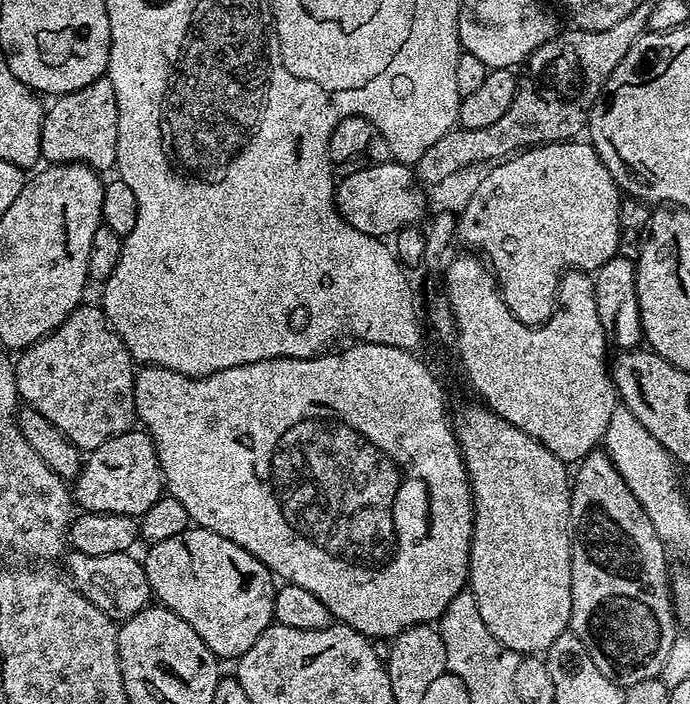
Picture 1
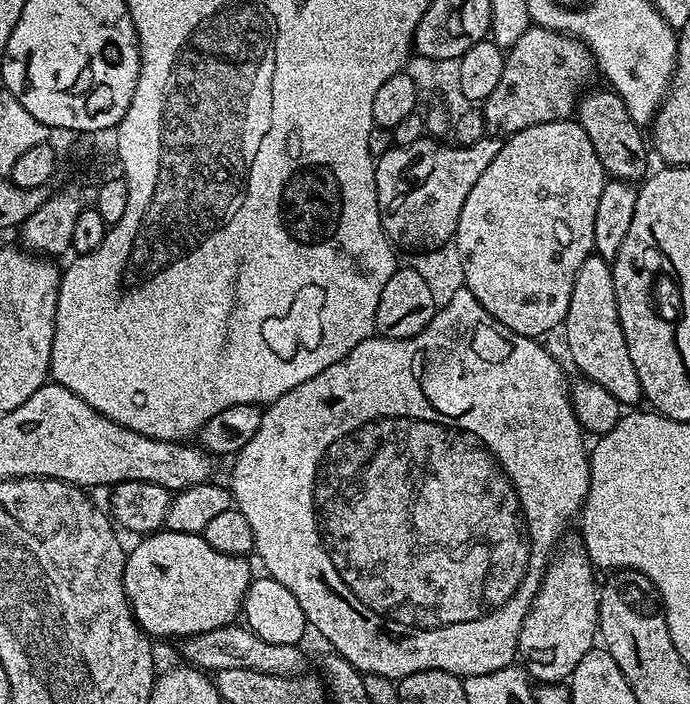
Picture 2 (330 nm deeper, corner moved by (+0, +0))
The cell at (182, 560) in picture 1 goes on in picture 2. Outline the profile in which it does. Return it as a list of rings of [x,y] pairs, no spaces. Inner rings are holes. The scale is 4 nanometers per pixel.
[[[161,530],[137,539],[124,561],[124,589],[132,603],[132,613],[140,629],[149,637],[176,636],[183,638],[202,634],[206,630],[218,630],[233,623],[241,615],[244,596],[252,585],[254,571],[243,556],[231,556],[214,550],[200,534],[182,534]]]

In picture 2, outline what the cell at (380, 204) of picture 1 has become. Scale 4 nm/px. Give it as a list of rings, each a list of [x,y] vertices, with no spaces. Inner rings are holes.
[[[485,134],[477,144],[453,146],[436,138],[423,138],[412,145],[392,146],[380,156],[374,175],[380,224],[393,245],[429,250],[449,243],[456,235],[466,194],[482,178],[486,166],[498,158],[499,139]]]

